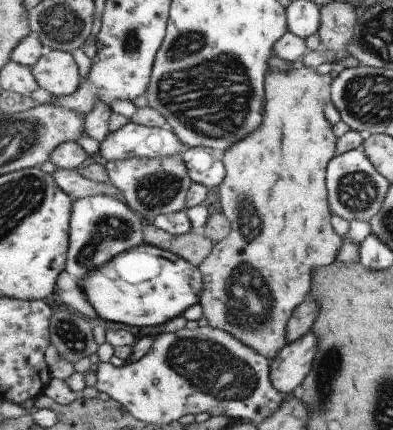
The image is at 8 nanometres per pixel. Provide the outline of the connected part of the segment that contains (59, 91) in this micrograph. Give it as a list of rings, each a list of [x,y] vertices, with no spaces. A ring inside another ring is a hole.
[[[48,50],[33,67],[39,86],[56,99],[74,95],[84,82],[72,55],[72,52]]]

